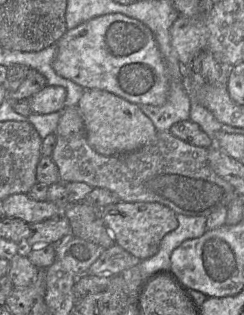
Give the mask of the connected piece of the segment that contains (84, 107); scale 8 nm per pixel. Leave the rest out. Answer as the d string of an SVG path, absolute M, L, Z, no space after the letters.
M84 89L77 108L84 122L88 144L101 155L112 156L139 149L150 142L157 132L138 105L108 91Z

